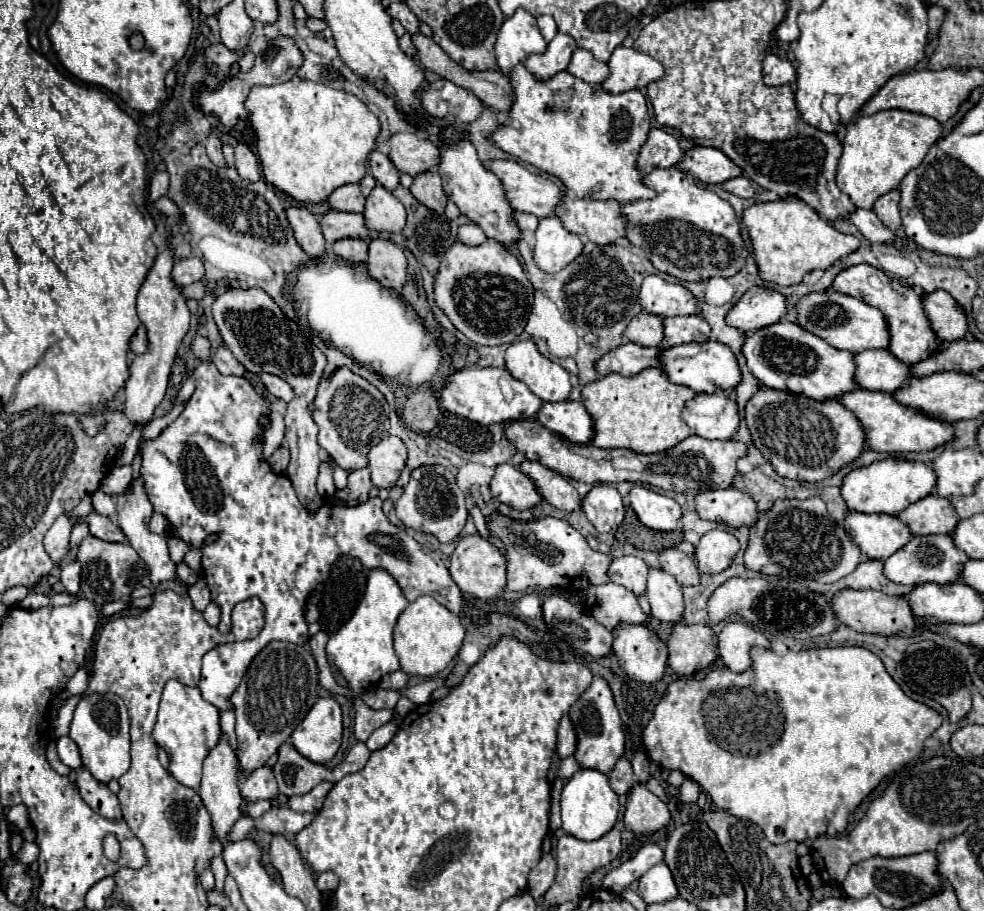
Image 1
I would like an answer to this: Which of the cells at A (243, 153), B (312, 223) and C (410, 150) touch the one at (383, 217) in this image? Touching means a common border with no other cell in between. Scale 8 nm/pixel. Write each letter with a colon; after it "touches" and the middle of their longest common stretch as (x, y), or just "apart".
A: apart
B: apart
C: apart

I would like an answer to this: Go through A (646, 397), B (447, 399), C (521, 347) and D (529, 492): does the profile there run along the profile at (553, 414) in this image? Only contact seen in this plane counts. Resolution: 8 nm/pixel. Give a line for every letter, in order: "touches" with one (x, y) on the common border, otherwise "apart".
A: touches (591, 420)
B: touches (538, 409)
C: touches (555, 401)
D: apart

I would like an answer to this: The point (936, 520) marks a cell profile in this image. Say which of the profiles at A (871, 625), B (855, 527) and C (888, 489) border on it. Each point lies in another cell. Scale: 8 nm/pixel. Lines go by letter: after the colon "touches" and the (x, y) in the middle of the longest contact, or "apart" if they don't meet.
A: apart
B: touches (905, 525)
C: touches (913, 502)

